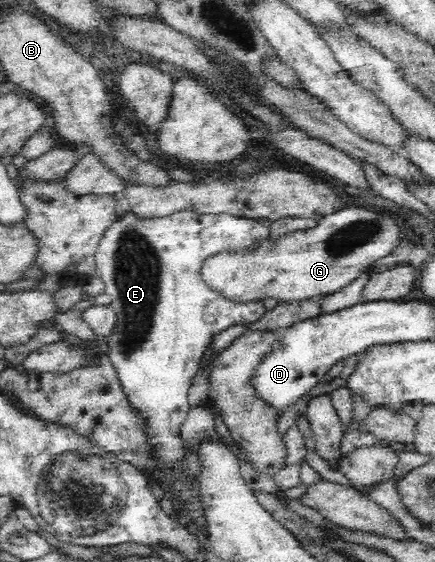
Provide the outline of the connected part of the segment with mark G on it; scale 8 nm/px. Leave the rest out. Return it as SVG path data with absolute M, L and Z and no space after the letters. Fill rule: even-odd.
M345 207L329 216L324 216L313 228L285 232L277 238L267 236L258 244L247 248L222 249L205 256L197 276L205 288L217 293L233 304L259 303L275 298L278 305L288 305L304 300L319 302L323 297L334 295L351 284L361 273L379 258L387 256L399 240L399 226L387 215L373 213L363 207Z

